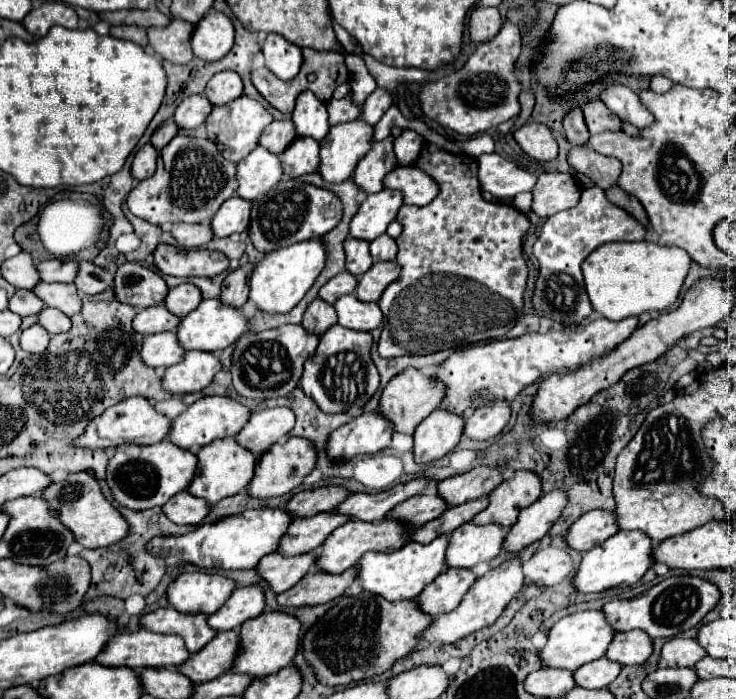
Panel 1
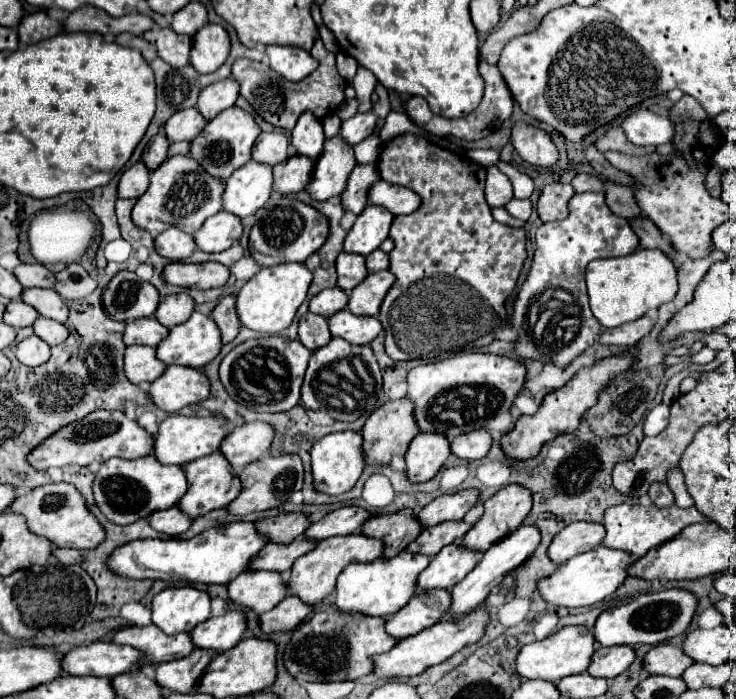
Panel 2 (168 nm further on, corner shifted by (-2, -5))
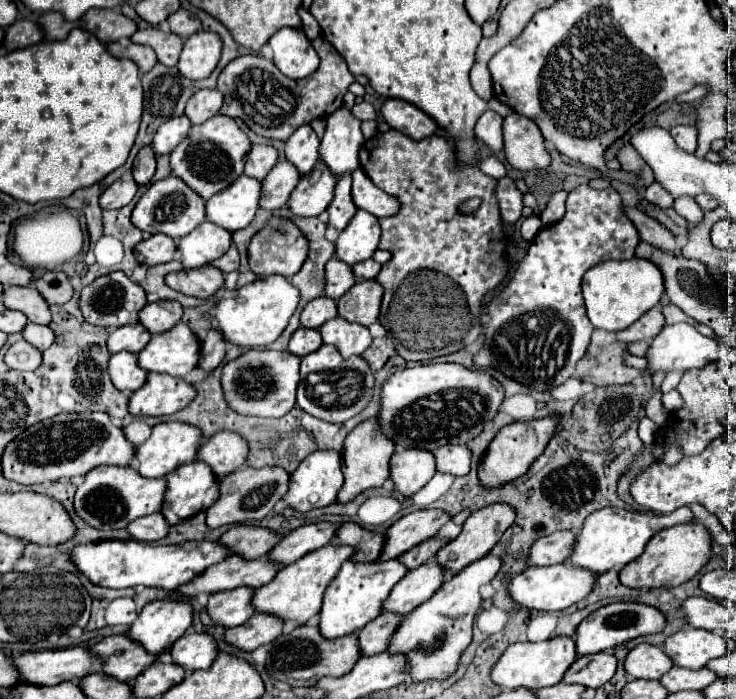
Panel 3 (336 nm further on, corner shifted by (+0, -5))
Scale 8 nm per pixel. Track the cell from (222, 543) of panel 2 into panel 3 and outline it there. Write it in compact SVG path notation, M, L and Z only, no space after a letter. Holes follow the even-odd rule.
M98 541L76 545L70 551L70 561L82 575L88 577L90 583L110 589L126 589L136 585L176 589L226 557L230 557L228 549L224 549L218 541L186 541L168 547L150 547L140 541Z

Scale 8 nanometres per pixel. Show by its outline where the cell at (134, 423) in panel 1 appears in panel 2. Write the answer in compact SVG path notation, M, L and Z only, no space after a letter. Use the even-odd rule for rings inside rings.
M94 411L88 417L66 425L56 435L46 439L38 445L30 455L28 461L34 469L48 469L48 467L64 467L64 465L90 465L92 461L106 461L112 457L122 459L136 459L152 453L154 435L148 433L136 419L126 417L120 411Z

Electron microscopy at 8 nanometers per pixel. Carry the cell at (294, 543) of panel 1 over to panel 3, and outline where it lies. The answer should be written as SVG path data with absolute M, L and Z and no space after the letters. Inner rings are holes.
M226 557L218 565L210 565L202 577L190 579L190 585L182 585L176 589L182 597L194 597L198 593L218 593L230 591L236 587L252 587L258 589L266 585L278 573L278 565L270 563L266 557L256 561L244 561L242 557Z

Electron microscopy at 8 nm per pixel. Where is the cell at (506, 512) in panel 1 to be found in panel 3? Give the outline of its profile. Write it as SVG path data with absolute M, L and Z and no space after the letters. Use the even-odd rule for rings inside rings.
M500 503L490 505L490 507L484 507L484 509L476 511L476 513L472 513L472 515L464 521L460 535L458 535L454 541L450 541L450 543L436 555L436 561L438 561L448 573L456 575L456 573L462 571L466 565L470 565L470 563L474 563L474 561L482 559L484 555L488 555L490 549L500 541L500 537L504 535L504 531L514 523L514 517L516 517L516 515L514 515L514 509L508 507L508 505L500 505Z

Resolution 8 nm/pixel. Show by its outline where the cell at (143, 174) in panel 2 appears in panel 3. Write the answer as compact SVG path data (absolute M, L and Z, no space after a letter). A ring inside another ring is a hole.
M130 173L122 175L116 183L112 183L102 195L100 195L100 207L102 209L120 209L128 205L138 191L136 181L132 179Z

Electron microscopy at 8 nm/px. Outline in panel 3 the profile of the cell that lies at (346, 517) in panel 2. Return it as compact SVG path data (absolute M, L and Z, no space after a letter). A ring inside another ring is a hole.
M310 523L294 529L290 535L282 537L282 541L268 553L268 561L286 567L306 553L324 547L336 535L336 525L330 523Z

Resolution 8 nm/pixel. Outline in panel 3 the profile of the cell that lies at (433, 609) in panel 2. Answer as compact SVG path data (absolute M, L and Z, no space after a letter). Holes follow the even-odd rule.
M382 613L378 615L374 621L370 621L370 625L366 625L366 629L360 629L356 633L358 637L358 647L360 653L364 657L382 653L388 647L388 639L394 633L394 629L400 625L404 617L402 615L394 615L394 613Z

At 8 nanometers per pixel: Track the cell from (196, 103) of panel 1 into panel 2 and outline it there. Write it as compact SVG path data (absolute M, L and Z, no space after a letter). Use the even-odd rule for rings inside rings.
M188 107L184 111L174 113L168 123L164 125L164 131L170 139L170 143L174 141L192 141L208 123L206 117L202 117L202 113L196 107Z

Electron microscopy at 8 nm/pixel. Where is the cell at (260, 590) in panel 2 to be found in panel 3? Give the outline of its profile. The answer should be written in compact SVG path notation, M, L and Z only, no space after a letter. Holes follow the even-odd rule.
M238 587L234 591L218 591L208 597L206 611L210 619L222 627L238 627L242 625L250 615L254 615L254 609L250 605L254 589Z

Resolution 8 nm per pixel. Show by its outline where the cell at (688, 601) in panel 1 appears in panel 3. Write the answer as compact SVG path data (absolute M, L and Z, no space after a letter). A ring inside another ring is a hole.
M612 603L606 607L596 609L594 613L590 613L578 627L576 627L576 655L592 655L604 649L612 649L618 647L634 637L640 635L650 635L650 633L658 633L662 631L666 625L666 617L650 605L642 605L642 603Z

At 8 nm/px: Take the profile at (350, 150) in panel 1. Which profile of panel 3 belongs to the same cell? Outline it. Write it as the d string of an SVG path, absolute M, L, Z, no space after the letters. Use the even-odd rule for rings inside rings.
M322 161L298 181L296 189L290 195L288 209L294 217L318 217L332 201L334 185L338 179L324 167Z

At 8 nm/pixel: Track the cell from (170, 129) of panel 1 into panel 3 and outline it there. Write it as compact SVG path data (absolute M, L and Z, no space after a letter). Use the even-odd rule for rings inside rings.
M144 147L140 149L136 161L134 161L134 167L132 167L132 177L138 185L146 185L150 183L152 175L156 171L156 155L150 147Z

